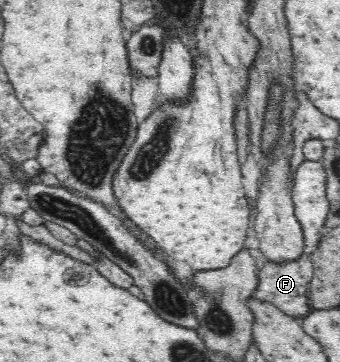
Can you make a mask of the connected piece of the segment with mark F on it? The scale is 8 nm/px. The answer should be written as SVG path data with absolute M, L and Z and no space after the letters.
M302 251L302 255L294 261L268 261L258 270L260 283L255 289L255 299L259 302L268 302L288 315L304 319L311 311L312 307L308 300L308 287L313 279L313 263L311 256Z

